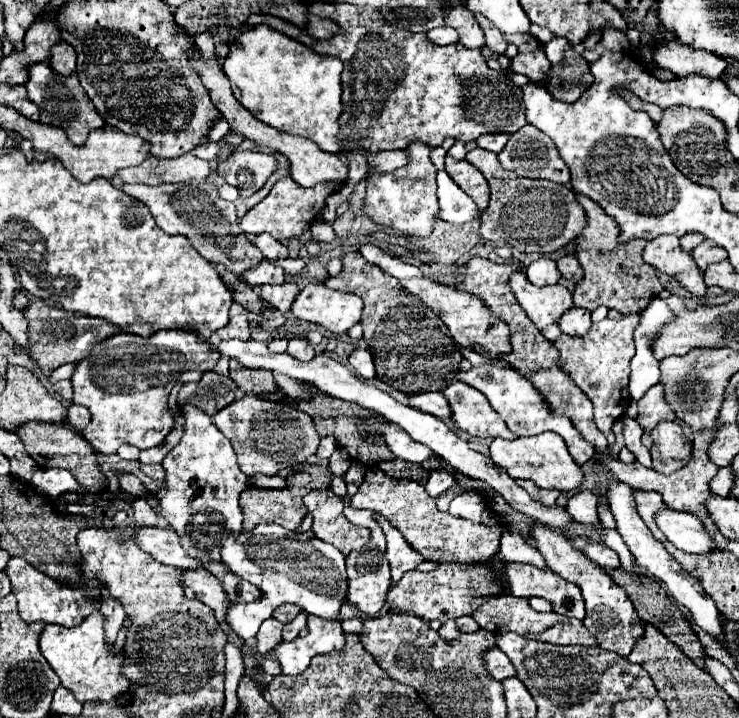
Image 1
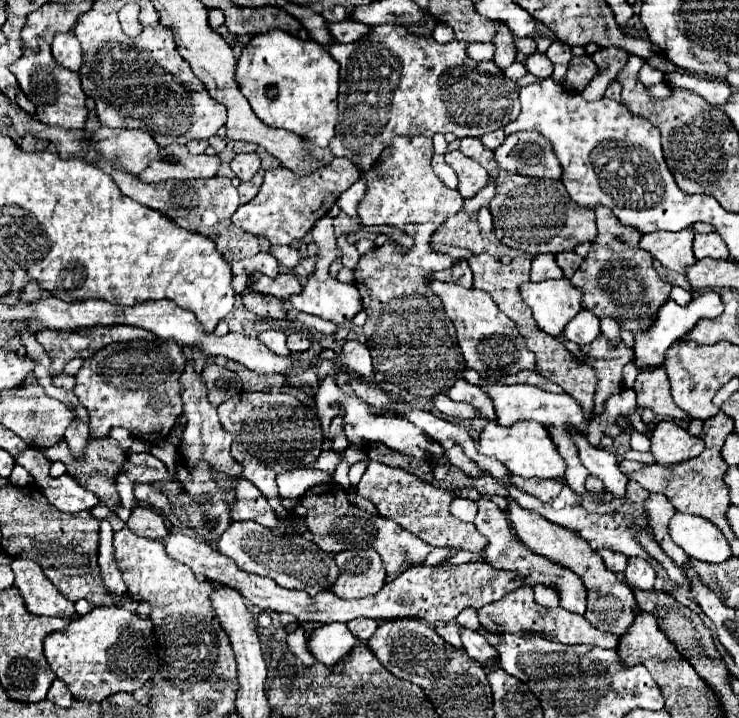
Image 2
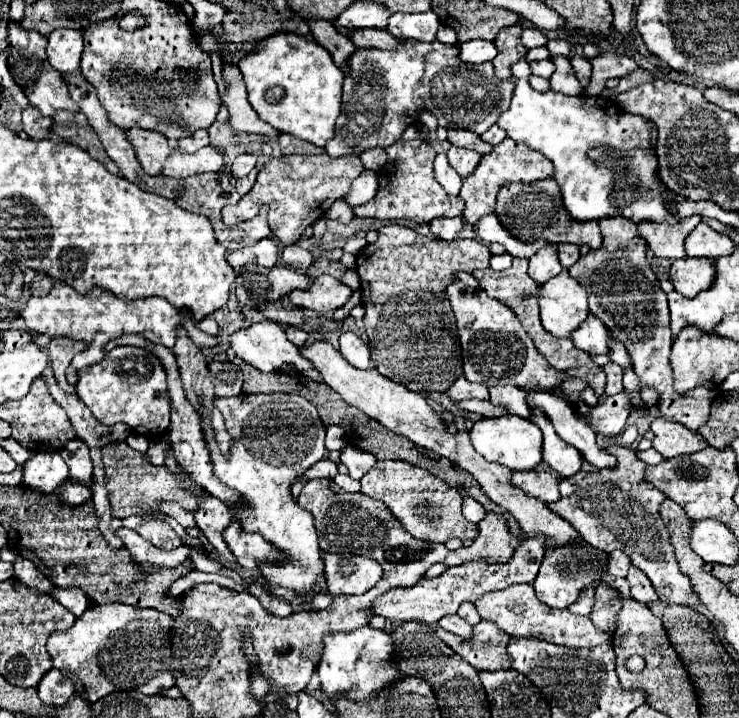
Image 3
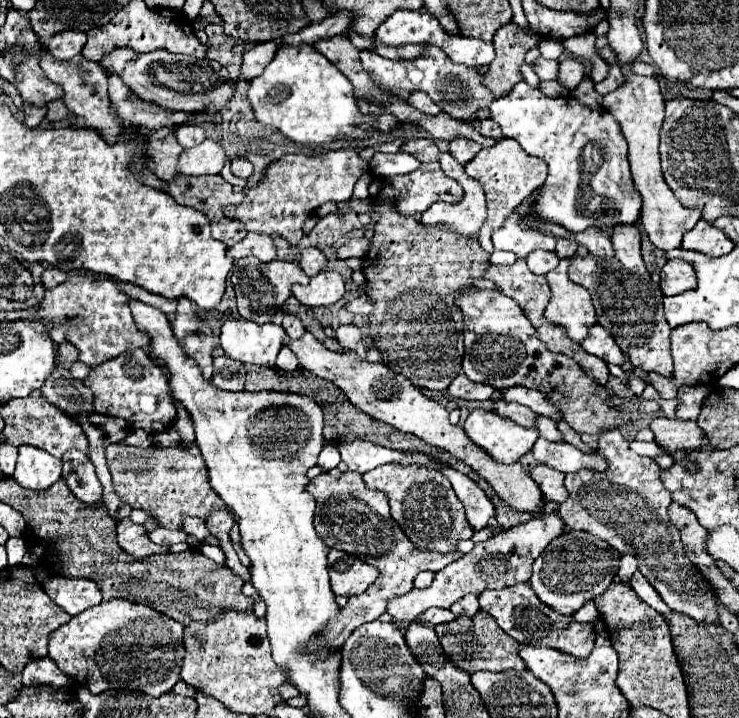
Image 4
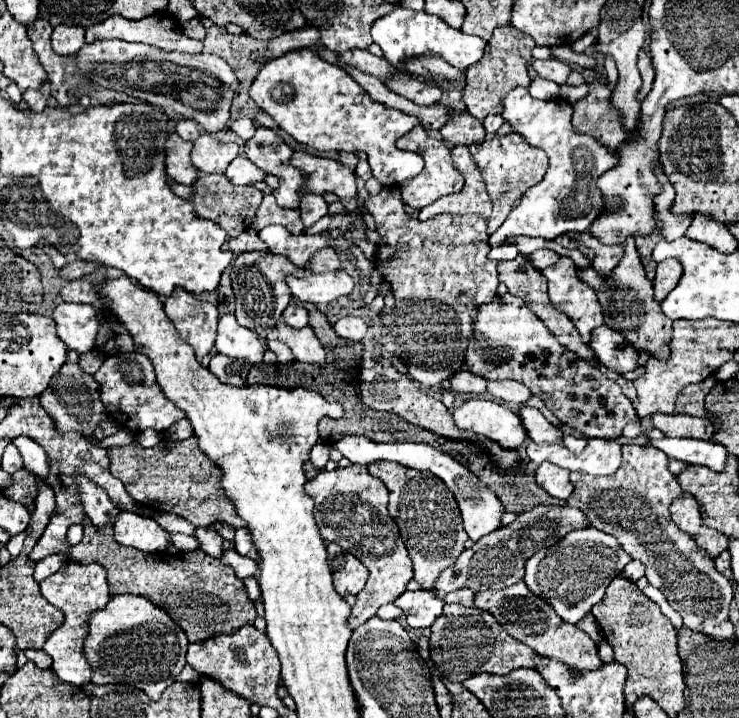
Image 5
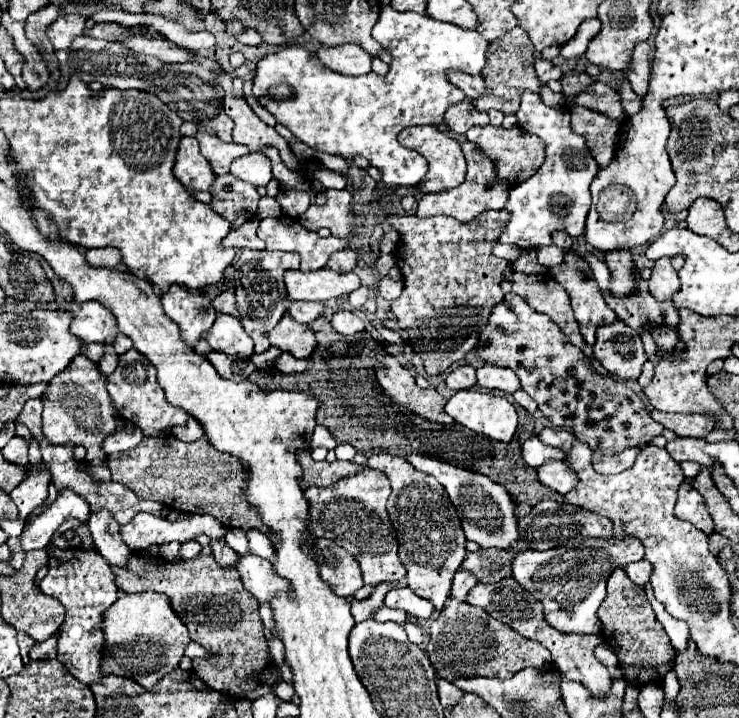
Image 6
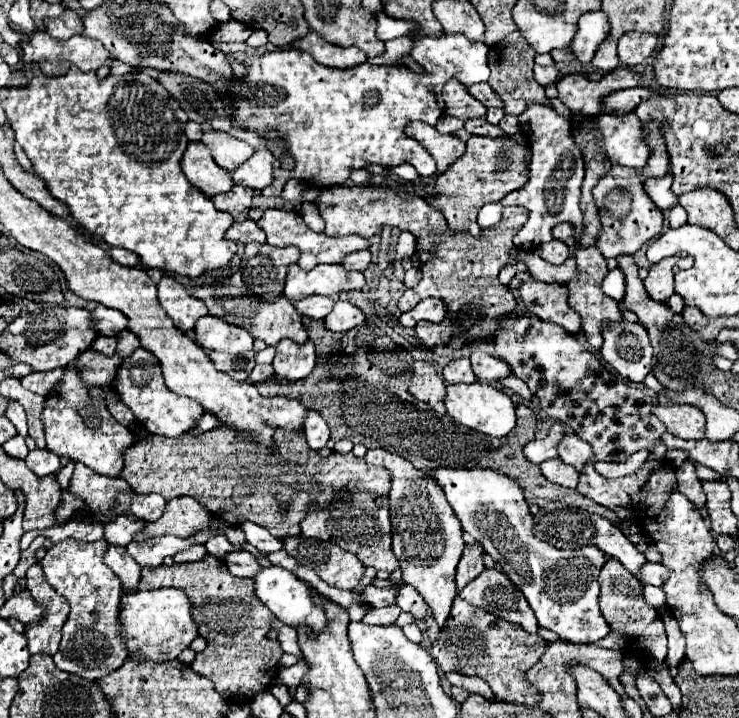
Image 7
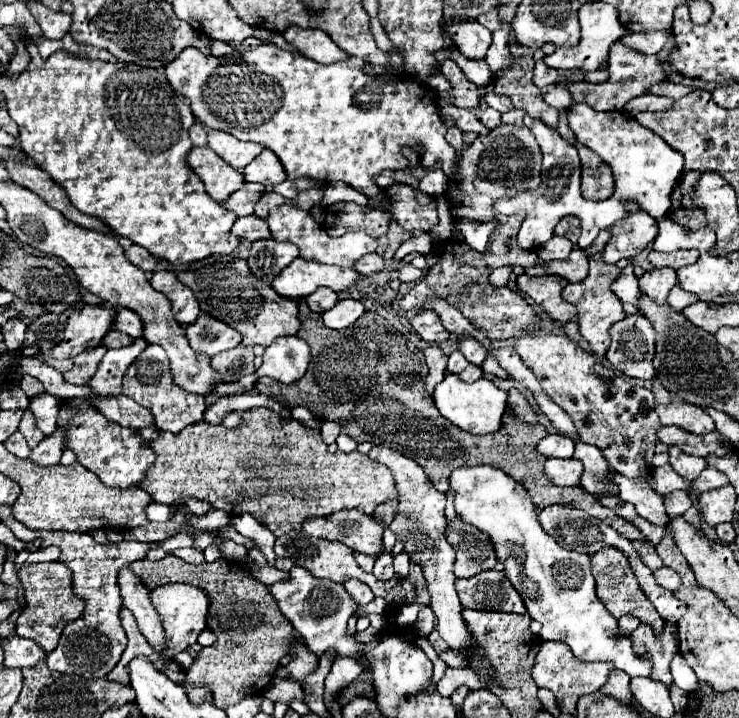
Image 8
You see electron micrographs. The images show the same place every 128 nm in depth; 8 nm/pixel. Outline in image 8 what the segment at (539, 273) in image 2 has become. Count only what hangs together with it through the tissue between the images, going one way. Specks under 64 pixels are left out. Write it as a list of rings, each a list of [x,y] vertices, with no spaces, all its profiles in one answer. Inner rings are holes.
[[[552,236],[552,238],[538,250],[538,256],[540,256],[542,260],[566,260],[572,250],[574,250],[574,244],[568,242],[568,238]]]

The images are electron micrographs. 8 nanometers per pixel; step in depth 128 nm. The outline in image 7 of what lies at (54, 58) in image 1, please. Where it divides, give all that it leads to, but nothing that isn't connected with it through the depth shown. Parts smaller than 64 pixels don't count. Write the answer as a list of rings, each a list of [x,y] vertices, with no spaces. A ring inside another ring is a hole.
[[[66,8],[58,18],[44,18],[44,26],[46,32],[56,40],[66,40],[74,34],[80,34],[82,30],[80,16],[70,8]]]

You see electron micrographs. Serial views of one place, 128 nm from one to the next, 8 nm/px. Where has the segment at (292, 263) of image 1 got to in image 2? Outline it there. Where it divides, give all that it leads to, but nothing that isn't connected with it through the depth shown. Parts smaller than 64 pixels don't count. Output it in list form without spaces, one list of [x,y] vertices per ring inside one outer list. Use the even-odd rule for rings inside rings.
[[[310,256],[310,258],[300,260],[300,264],[294,268],[294,274],[298,274],[298,276],[310,276],[314,272],[314,268],[316,268],[316,260],[318,260],[318,256]]]

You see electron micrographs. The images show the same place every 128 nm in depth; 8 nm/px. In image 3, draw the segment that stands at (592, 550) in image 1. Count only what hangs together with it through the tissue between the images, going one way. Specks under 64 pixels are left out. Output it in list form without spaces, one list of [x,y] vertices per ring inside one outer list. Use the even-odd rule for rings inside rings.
[[[622,550],[612,552],[610,558],[608,558],[608,570],[614,576],[626,576],[628,570],[630,570],[630,566],[632,566],[632,562],[630,562],[630,558]]]

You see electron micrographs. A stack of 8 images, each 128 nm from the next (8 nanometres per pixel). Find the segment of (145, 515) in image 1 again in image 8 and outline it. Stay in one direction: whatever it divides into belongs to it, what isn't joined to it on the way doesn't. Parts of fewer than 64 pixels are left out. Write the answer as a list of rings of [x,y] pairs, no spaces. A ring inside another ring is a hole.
[[[180,548],[176,550],[176,556],[182,558],[184,562],[190,562],[190,564],[202,564],[204,562],[204,552],[198,550],[198,548]]]

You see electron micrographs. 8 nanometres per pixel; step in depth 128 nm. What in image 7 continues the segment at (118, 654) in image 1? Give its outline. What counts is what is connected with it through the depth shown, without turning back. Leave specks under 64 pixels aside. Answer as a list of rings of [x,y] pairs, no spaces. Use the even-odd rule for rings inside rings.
[[[158,588],[122,598],[120,620],[124,622],[128,652],[146,654],[152,660],[174,660],[198,636],[198,626],[192,618],[192,600],[180,588]]]

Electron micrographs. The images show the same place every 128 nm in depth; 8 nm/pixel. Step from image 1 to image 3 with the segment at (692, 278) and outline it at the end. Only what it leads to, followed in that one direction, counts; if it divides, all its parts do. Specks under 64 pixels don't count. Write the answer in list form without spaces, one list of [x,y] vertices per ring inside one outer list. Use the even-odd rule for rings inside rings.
[[[688,216],[680,218],[676,224],[664,222],[640,222],[638,230],[640,236],[648,242],[650,250],[660,258],[684,258],[684,238],[690,234],[692,228],[702,220],[702,216]]]

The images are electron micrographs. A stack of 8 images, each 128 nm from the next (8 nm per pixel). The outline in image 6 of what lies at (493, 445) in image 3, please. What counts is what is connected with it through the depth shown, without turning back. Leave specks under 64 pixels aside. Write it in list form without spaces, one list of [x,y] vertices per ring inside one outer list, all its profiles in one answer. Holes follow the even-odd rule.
[[[476,388],[470,390],[458,390],[446,404],[444,408],[456,422],[464,424],[466,428],[470,428],[472,432],[484,434],[488,438],[494,440],[502,440],[502,442],[510,442],[514,438],[514,432],[518,428],[518,416],[516,416],[516,408],[508,398],[502,396],[494,396],[490,392],[480,392]]]

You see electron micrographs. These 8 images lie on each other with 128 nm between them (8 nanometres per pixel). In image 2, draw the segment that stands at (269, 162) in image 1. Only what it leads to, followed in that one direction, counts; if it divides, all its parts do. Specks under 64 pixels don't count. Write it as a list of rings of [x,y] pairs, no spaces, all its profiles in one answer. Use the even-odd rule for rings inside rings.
[[[236,154],[234,160],[230,162],[230,168],[242,182],[246,182],[260,168],[260,158],[258,158],[258,154]]]

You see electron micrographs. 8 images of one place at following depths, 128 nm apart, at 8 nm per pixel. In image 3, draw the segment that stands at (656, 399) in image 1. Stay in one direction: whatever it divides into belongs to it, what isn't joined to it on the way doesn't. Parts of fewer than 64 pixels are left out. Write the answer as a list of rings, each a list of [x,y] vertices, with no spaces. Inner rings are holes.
[[[624,216],[602,218],[598,224],[604,236],[602,248],[580,256],[568,272],[586,288],[590,312],[598,316],[606,324],[610,334],[620,340],[630,352],[634,372],[640,376],[642,386],[652,386],[658,390],[658,408],[662,416],[676,420],[690,430],[698,430],[708,420],[710,402],[712,398],[716,398],[716,390],[700,386],[686,394],[676,394],[672,386],[672,334],[668,324],[668,302],[666,292],[662,292],[658,278],[654,276],[646,260],[646,242],[638,234],[638,226]]]

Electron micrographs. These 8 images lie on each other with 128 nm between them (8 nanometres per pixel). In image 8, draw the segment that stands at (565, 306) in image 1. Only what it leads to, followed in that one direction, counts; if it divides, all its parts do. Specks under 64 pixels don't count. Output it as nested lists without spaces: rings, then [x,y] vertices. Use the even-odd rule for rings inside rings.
[[[596,252],[590,256],[590,270],[588,270],[588,276],[582,280],[582,282],[576,282],[576,284],[568,284],[564,290],[562,290],[562,298],[566,302],[572,302],[576,308],[578,308],[578,328],[580,328],[580,334],[584,336],[584,340],[590,344],[592,352],[602,360],[608,352],[608,346],[610,346],[610,328],[612,324],[620,322],[626,314],[622,310],[622,302],[620,298],[612,292],[612,282],[620,276],[620,268],[618,266],[610,266],[602,260],[602,252]]]

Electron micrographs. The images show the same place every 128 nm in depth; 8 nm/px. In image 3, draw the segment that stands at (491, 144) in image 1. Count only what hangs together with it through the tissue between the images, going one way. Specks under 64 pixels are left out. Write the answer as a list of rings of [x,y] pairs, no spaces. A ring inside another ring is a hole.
[[[492,126],[492,128],[488,128],[484,134],[482,134],[482,138],[484,138],[484,142],[488,142],[488,144],[492,144],[492,146],[496,146],[496,144],[500,144],[500,140],[504,140],[506,138],[506,134],[504,134],[504,130],[500,128],[500,126]]]

